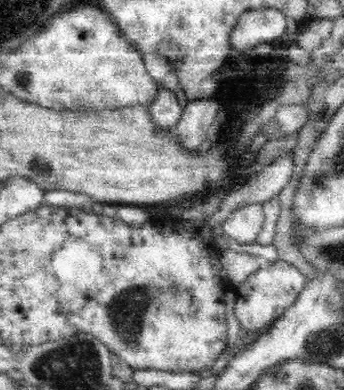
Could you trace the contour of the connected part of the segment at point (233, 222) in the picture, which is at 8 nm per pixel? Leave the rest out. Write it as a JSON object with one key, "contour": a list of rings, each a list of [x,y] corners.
{"contour":[[[253,201],[238,207],[232,207],[220,223],[222,229],[240,244],[256,242],[264,227],[265,212],[263,203]]]}

